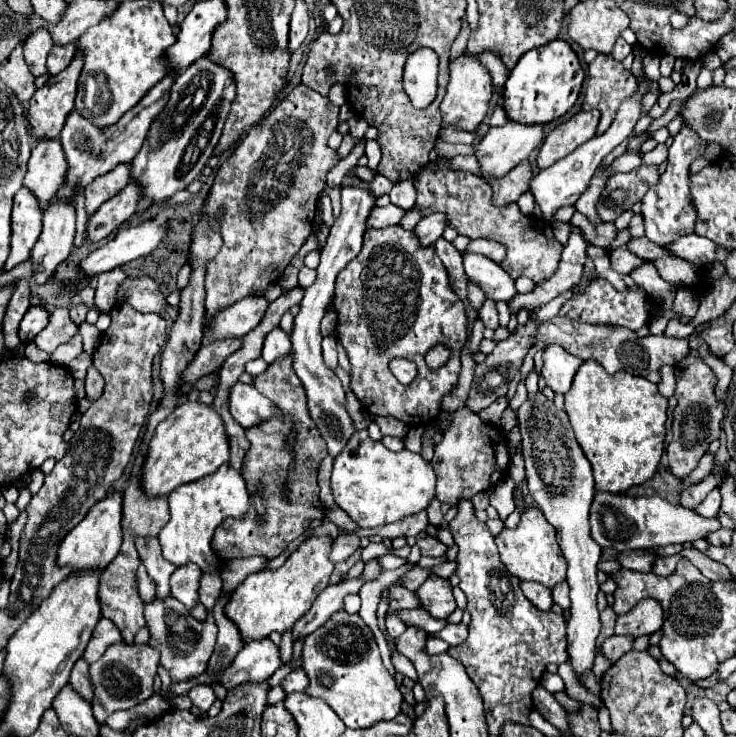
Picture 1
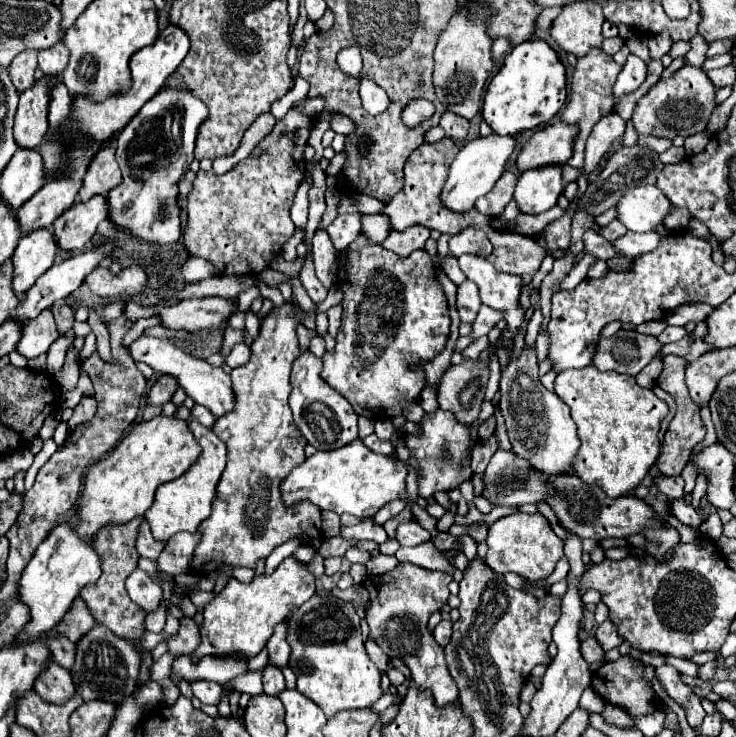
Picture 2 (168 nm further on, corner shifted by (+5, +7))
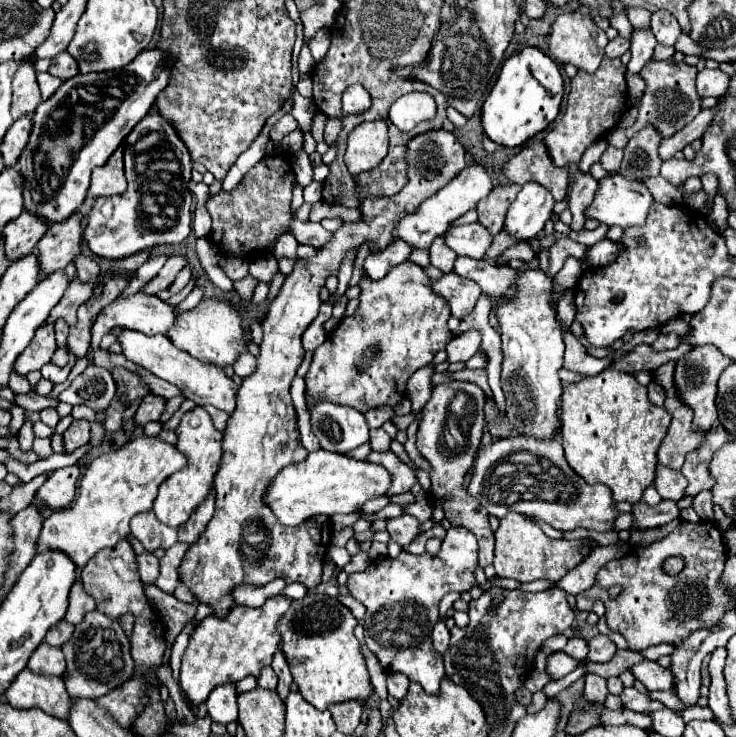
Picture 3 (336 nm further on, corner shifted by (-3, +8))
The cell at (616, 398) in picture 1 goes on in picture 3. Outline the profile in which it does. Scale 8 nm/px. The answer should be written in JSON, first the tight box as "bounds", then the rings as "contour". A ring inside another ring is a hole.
{"bounds":[559,368,671,502],"contour":[[[613,368],[603,370],[597,376],[585,376],[579,384],[569,384],[563,388],[561,410],[559,410],[559,430],[561,444],[567,464],[587,482],[605,484],[611,488],[615,502],[639,502],[645,488],[655,480],[657,468],[657,448],[667,434],[671,414],[665,408],[653,406],[647,398],[647,388],[637,384],[633,374],[619,372]]]}

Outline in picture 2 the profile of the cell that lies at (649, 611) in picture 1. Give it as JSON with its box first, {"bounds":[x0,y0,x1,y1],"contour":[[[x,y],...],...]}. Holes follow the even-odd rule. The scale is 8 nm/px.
{"bounds":[595,619,623,651],"contour":[[[607,619],[605,623],[601,623],[597,627],[595,637],[603,645],[603,649],[607,649],[607,651],[613,647],[619,647],[623,643],[623,637],[619,635],[619,627],[615,623],[611,623],[611,619]]]}

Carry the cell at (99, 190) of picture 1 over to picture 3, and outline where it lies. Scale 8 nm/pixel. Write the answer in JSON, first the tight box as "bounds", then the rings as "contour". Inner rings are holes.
{"bounds":[89,146,127,198],"contour":[[[119,146],[111,154],[107,164],[101,168],[95,168],[95,172],[91,174],[89,196],[91,198],[115,196],[115,194],[123,194],[125,188],[127,188],[127,180],[123,172],[123,148]]]}

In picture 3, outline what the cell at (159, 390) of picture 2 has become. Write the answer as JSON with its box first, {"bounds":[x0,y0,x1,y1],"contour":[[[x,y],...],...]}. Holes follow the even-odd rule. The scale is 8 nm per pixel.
{"bounds":[133,394,165,426],"contour":[[[149,394],[149,396],[145,396],[141,400],[141,404],[139,404],[133,420],[135,420],[137,426],[145,426],[147,422],[157,420],[157,416],[163,412],[163,408],[165,408],[165,400],[159,398],[159,396],[155,396],[155,394]]]}

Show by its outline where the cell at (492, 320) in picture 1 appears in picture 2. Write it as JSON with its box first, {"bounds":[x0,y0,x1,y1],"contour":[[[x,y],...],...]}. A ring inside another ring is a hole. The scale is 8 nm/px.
{"bounds":[457,281,481,323],"contour":[[[463,281],[457,287],[457,309],[459,309],[461,321],[473,323],[479,307],[481,307],[481,297],[479,297],[477,285],[473,281]]]}

